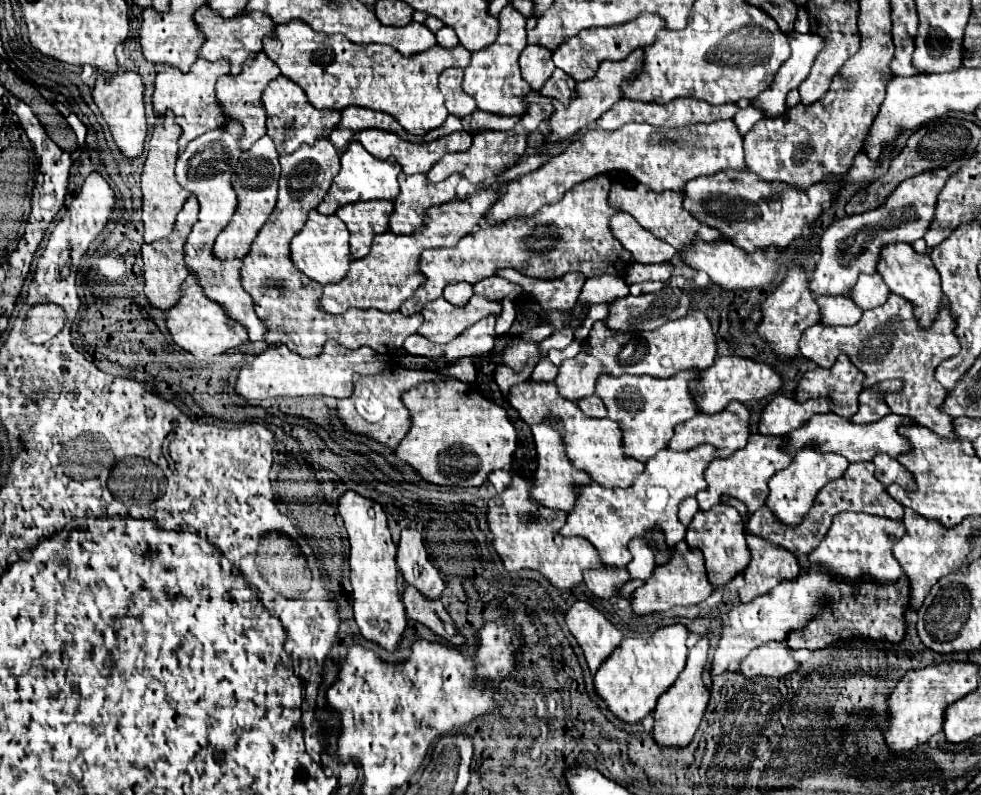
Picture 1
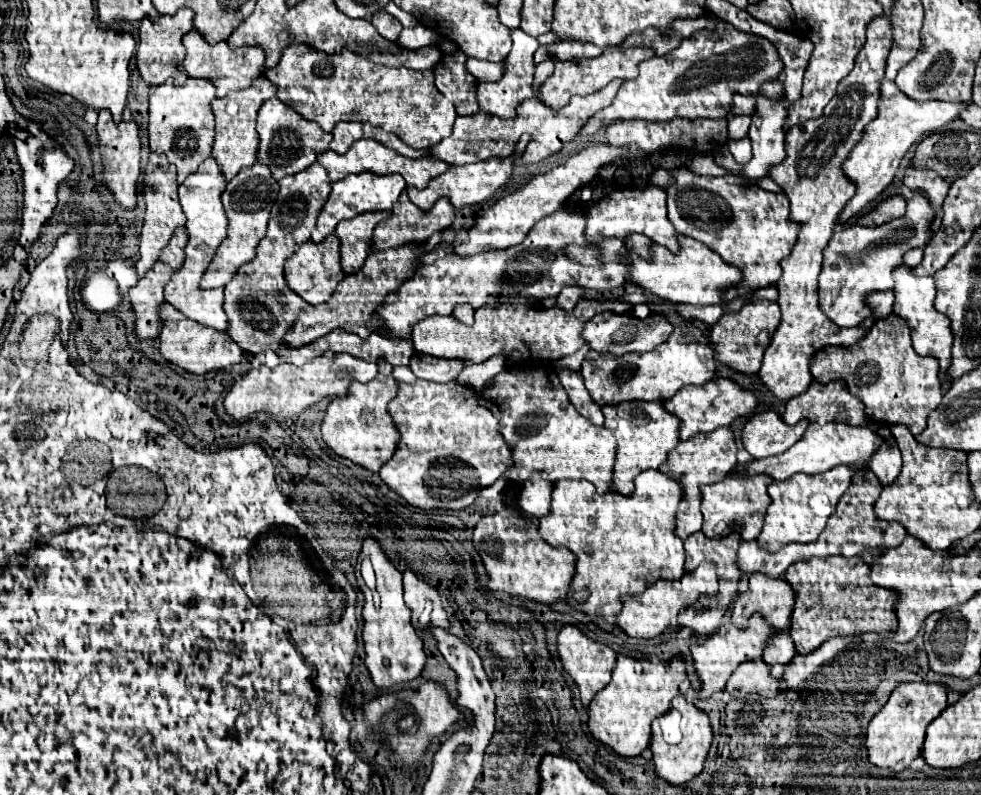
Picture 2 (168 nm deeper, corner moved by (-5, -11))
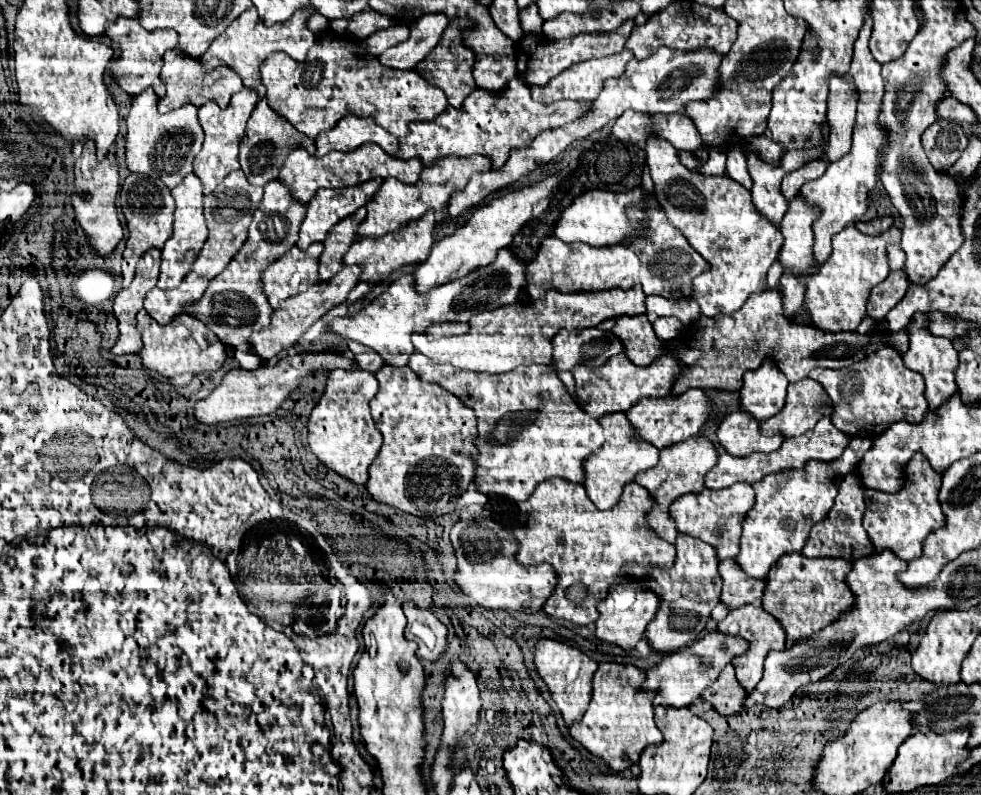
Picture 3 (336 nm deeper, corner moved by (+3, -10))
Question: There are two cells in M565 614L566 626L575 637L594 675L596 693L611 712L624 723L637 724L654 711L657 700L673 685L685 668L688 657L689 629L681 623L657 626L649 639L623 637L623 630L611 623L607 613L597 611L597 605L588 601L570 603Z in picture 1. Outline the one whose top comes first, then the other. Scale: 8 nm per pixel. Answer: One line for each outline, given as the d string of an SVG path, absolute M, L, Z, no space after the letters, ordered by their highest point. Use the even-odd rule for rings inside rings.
M575 600L569 607L565 609L566 626L586 657L591 674L595 674L621 644L625 633L611 623L607 613L597 611L599 607L594 603Z
M681 623L657 626L649 639L624 637L617 649L600 665L594 675L596 693L611 712L624 723L637 724L654 711L657 700L673 685L685 668L689 629Z

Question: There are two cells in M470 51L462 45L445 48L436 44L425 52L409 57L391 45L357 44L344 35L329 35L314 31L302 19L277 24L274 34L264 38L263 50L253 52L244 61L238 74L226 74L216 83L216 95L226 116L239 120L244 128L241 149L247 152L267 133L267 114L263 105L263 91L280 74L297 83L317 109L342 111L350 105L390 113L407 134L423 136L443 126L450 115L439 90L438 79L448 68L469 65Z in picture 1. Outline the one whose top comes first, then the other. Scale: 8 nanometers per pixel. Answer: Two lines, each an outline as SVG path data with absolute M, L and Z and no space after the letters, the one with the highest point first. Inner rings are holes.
M293 19L283 24L277 24L274 34L264 38L262 50L281 74L297 83L309 100L309 104L317 109L335 109L342 111L350 105L365 107L390 113L398 121L407 134L423 136L433 129L443 126L445 118L450 115L444 104L444 98L439 90L438 79L448 68L465 68L469 65L470 51L462 45L445 48L436 44L425 52L415 53L409 57L393 49L391 45L357 44L349 41L344 35L329 35L314 31L311 25L302 19Z
M261 50L247 57L241 73L222 75L217 80L216 95L219 103L225 109L226 116L230 116L232 120L239 120L244 128L244 135L240 141L244 152L247 152L260 137L267 133L267 114L262 101L263 91L280 74L281 71L277 65Z

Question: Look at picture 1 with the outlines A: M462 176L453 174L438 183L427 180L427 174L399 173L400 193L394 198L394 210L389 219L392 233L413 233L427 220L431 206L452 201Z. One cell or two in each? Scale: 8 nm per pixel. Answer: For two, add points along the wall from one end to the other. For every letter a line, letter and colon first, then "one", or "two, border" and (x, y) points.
A: one

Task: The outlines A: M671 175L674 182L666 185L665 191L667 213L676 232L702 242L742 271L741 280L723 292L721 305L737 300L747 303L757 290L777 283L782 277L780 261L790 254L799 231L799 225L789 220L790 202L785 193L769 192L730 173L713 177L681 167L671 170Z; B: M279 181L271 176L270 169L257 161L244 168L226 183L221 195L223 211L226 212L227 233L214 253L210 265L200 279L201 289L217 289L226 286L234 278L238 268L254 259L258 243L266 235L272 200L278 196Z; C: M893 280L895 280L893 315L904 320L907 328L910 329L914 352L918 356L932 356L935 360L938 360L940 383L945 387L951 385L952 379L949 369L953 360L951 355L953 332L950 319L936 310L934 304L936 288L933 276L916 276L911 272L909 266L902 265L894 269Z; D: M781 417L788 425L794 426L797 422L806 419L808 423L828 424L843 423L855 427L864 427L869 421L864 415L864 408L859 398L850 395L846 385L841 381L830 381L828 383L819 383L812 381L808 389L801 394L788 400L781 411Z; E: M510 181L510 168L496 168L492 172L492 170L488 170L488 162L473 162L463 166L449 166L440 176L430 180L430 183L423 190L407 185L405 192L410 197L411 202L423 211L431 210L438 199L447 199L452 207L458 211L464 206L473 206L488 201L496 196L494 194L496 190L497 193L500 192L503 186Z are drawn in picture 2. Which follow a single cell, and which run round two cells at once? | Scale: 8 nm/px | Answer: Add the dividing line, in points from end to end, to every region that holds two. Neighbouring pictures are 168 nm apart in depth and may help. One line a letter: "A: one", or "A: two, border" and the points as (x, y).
A: one
B: one
C: one
D: one
E: one

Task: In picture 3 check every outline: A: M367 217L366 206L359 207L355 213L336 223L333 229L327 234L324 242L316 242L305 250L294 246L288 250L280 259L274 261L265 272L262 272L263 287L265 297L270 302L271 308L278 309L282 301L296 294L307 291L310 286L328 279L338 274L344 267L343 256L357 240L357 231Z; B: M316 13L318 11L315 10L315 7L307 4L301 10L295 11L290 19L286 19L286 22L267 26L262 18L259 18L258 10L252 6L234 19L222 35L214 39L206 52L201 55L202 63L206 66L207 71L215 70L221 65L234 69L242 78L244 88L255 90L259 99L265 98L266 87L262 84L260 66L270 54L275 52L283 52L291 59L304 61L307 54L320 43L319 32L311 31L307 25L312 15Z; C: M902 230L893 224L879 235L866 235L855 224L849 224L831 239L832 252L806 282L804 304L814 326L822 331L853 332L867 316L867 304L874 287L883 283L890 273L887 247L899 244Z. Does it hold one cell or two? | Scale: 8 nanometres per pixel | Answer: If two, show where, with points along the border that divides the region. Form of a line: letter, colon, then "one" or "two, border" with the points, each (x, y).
A: two, border (323, 242), (323, 249), (318, 260), (318, 277), (321, 281)
B: one
C: one

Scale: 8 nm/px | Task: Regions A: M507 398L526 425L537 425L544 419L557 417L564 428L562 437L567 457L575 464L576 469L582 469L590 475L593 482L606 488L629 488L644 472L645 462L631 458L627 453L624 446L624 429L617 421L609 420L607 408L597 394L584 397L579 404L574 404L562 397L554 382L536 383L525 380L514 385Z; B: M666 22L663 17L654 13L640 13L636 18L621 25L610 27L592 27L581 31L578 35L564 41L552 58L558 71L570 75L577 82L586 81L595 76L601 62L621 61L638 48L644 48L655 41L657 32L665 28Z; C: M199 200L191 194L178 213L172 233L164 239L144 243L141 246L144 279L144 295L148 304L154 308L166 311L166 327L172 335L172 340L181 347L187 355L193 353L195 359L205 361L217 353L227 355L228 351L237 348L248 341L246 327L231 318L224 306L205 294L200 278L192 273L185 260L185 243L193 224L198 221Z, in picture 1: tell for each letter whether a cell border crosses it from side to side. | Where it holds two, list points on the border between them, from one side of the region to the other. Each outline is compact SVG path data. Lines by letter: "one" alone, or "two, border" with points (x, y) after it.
A: two, border (578, 404), (588, 416), (596, 418), (607, 417)
B: one
C: two, border (191, 272), (184, 279), (182, 284), (183, 293), (180, 298), (166, 311)

